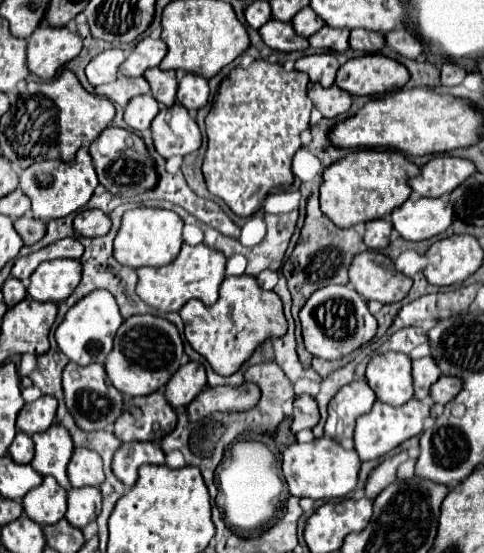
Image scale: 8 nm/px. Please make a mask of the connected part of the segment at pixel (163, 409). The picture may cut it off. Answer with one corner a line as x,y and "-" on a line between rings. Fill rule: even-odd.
150,393
146,397
126,397
126,405
122,411
122,417
114,423
114,433
118,439
126,441
160,441
164,435
168,435
176,427
176,413
170,407
170,403
164,399
164,393
-
158,423
160,431
154,431
152,425

